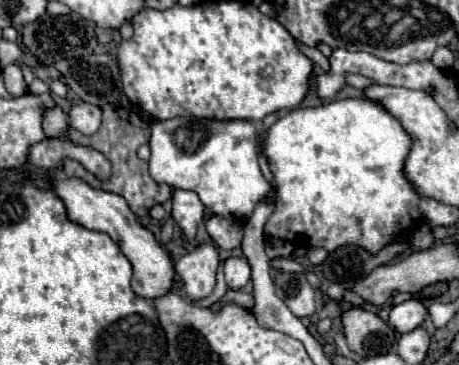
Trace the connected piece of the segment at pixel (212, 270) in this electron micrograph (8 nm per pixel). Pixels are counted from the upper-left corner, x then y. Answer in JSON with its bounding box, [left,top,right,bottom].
[176,244,220,300]

